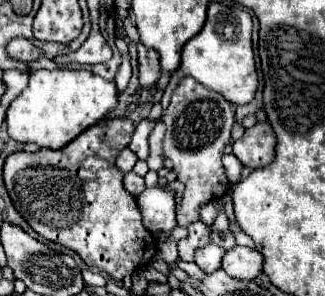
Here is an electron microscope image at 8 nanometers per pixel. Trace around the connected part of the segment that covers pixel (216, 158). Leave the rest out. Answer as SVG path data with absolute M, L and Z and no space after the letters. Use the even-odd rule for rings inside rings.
M185 77L171 95L169 109L163 115L163 123L167 125L163 139L163 155L173 161L173 171L177 173L177 179L185 185L183 201L177 211L177 225L187 227L199 221L201 205L219 199L227 193L227 175L221 157L231 137L235 115L231 103L225 101L223 95L203 87L193 77Z

